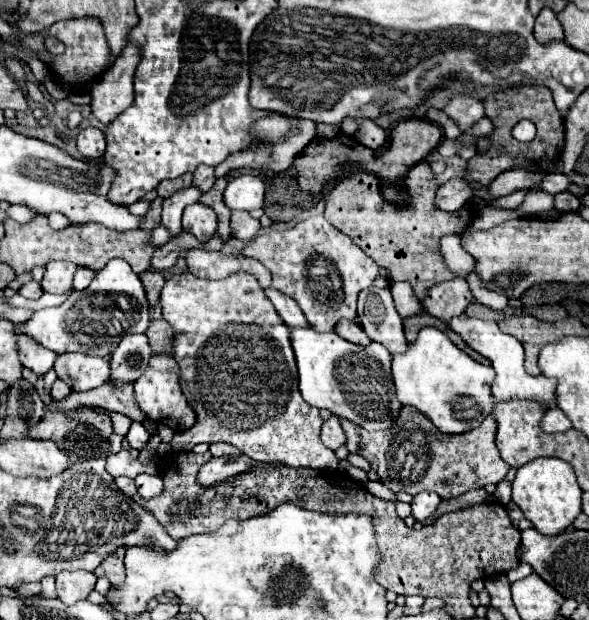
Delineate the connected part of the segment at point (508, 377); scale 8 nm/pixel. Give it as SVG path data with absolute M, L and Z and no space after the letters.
M466 314L456 316L452 322L448 322L454 332L458 332L464 342L488 358L492 362L492 368L496 370L496 380L492 382L492 396L496 400L508 400L508 398L528 398L528 400L544 400L550 404L554 400L554 390L556 390L556 380L546 378L546 376L530 376L524 370L524 348L516 340L516 336L504 334L496 322L486 322L480 318L470 318Z

